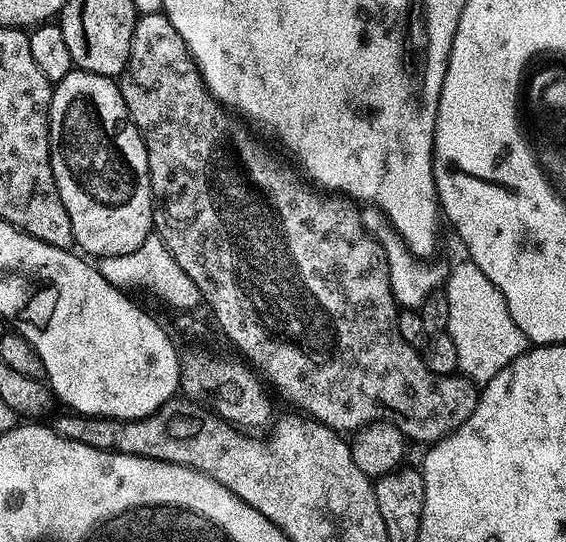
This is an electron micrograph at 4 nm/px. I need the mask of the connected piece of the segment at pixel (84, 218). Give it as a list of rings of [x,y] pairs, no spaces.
[[[74,68],[54,84],[49,108],[49,158],[59,187],[59,199],[63,199],[67,215],[71,215],[73,239],[82,254],[93,259],[127,255],[127,251],[135,251],[135,247],[154,232],[155,198],[149,186],[147,147],[127,111],[120,84],[114,78]]]

